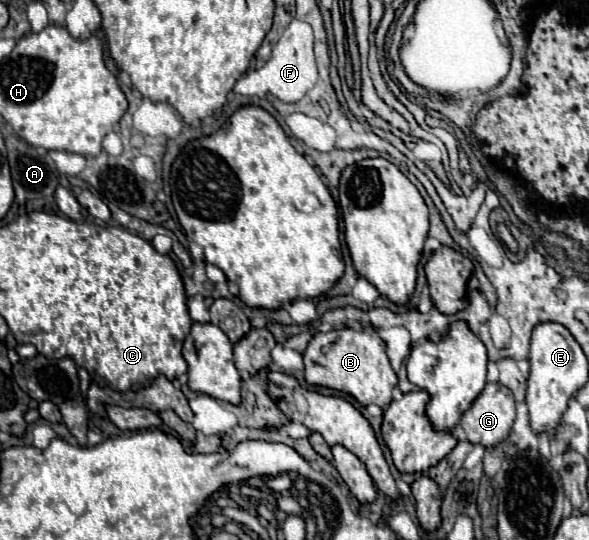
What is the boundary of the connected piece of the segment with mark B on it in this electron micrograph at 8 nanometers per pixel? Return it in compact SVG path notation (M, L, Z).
M361 325L357 329L353 327L339 327L339 329L331 329L327 333L315 333L313 339L309 341L305 353L305 379L311 385L325 385L343 393L353 395L361 405L379 405L381 409L385 409L391 403L391 391L397 385L397 375L389 363L387 357L387 349L385 349L385 341L379 337L377 329L373 325Z

